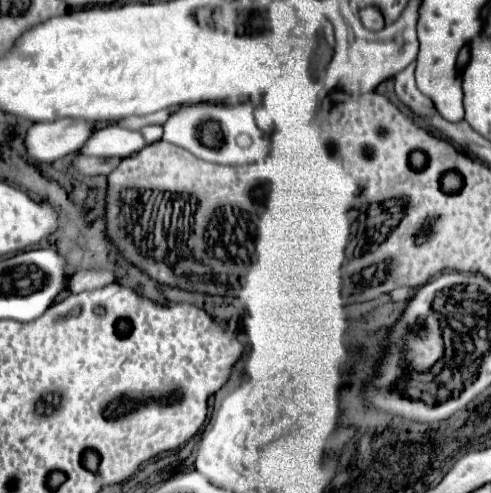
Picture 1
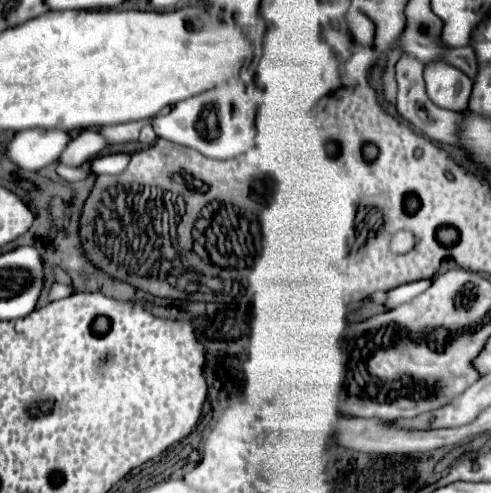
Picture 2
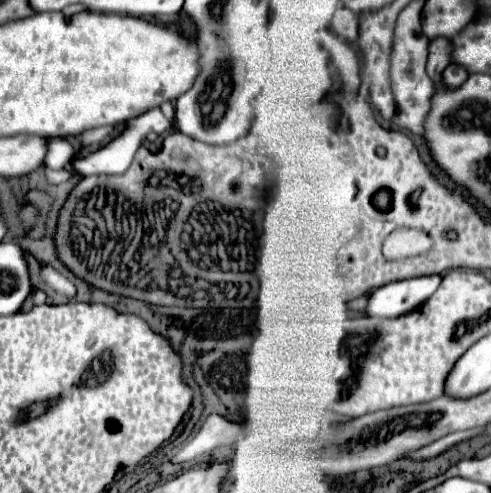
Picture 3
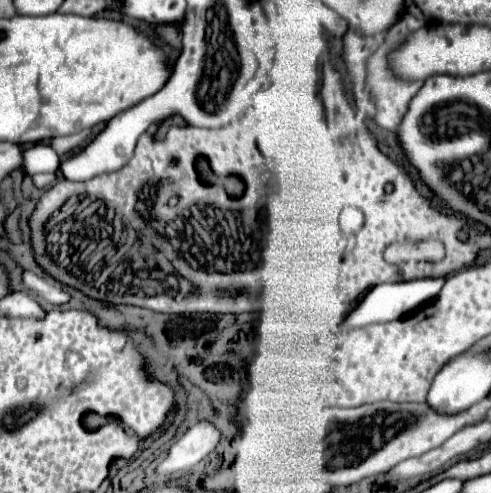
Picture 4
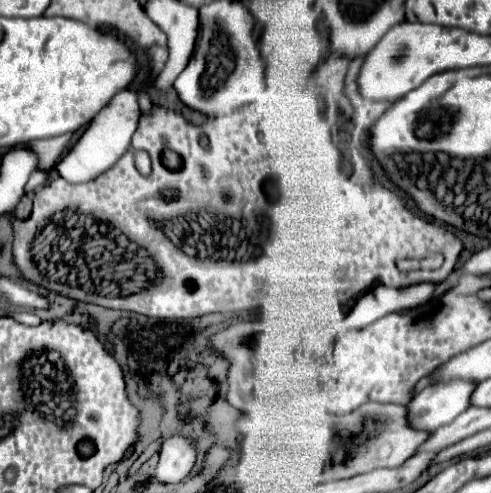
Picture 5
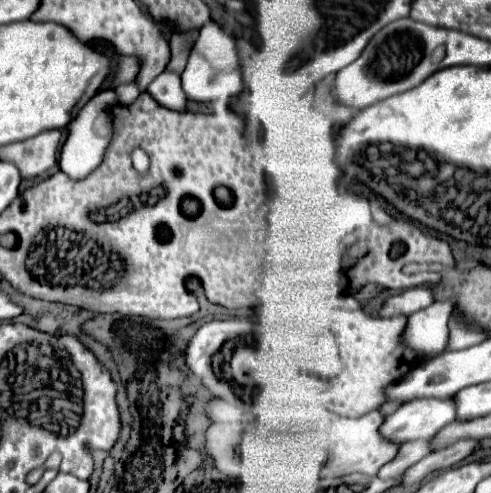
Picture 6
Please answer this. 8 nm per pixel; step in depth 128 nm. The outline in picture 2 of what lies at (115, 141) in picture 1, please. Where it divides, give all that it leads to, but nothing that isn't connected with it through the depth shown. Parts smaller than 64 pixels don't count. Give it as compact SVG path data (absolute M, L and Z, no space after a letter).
M90 128L90 130L84 130L82 134L78 134L72 140L72 144L68 144L64 154L60 156L60 162L68 164L68 166L82 166L82 164L98 158L108 146L110 146L110 142L98 130Z

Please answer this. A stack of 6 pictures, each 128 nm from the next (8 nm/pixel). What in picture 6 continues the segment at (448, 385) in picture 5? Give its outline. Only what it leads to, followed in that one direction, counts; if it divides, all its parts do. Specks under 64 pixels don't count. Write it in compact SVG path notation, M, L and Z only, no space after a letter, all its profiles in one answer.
M416 398L402 404L394 414L388 414L382 432L388 440L406 444L436 436L452 420L456 420L456 404L452 398Z

